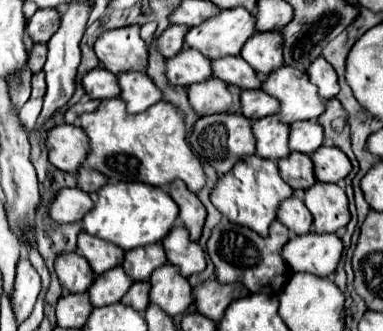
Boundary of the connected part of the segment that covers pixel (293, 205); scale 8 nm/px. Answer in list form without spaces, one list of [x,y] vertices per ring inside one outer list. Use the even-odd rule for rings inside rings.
[[[289,197],[289,199],[285,199],[285,201],[279,205],[277,219],[279,219],[289,231],[293,231],[293,233],[297,233],[297,235],[309,233],[309,231],[311,231],[311,225],[313,225],[311,213],[305,209],[303,201],[299,201],[297,197]]]

